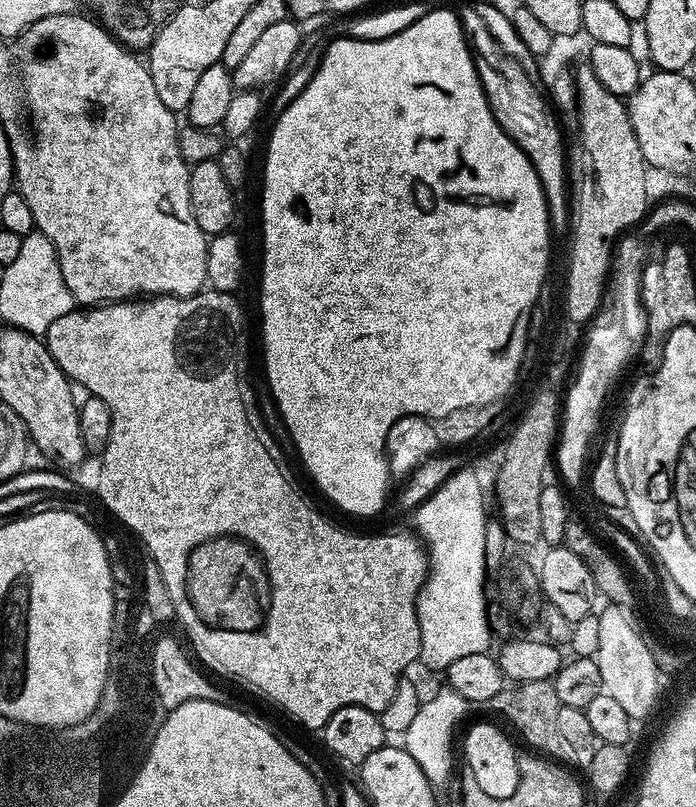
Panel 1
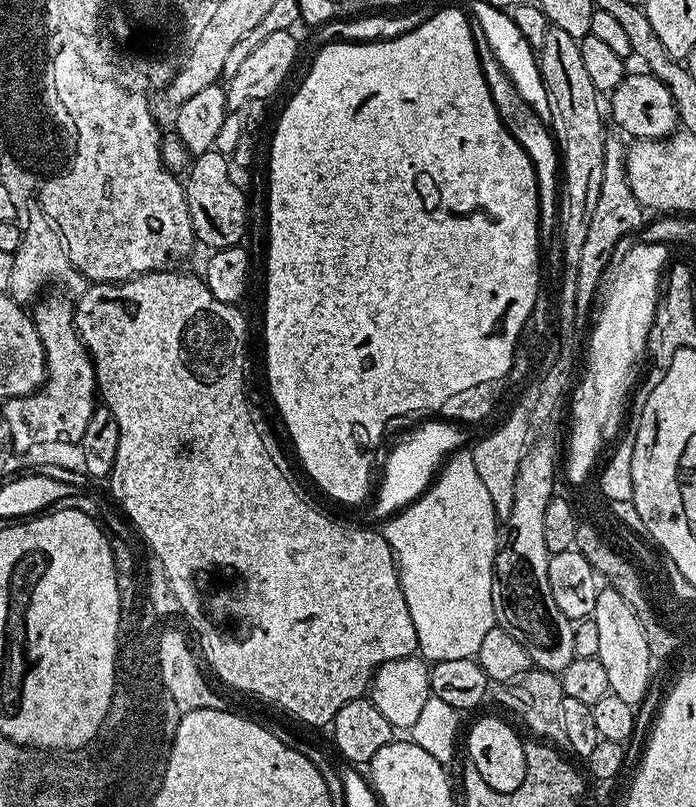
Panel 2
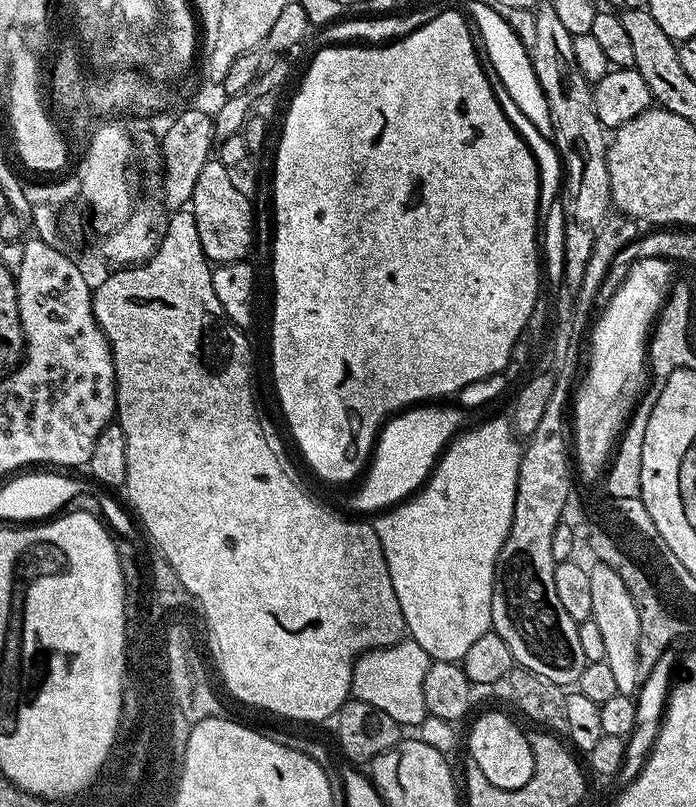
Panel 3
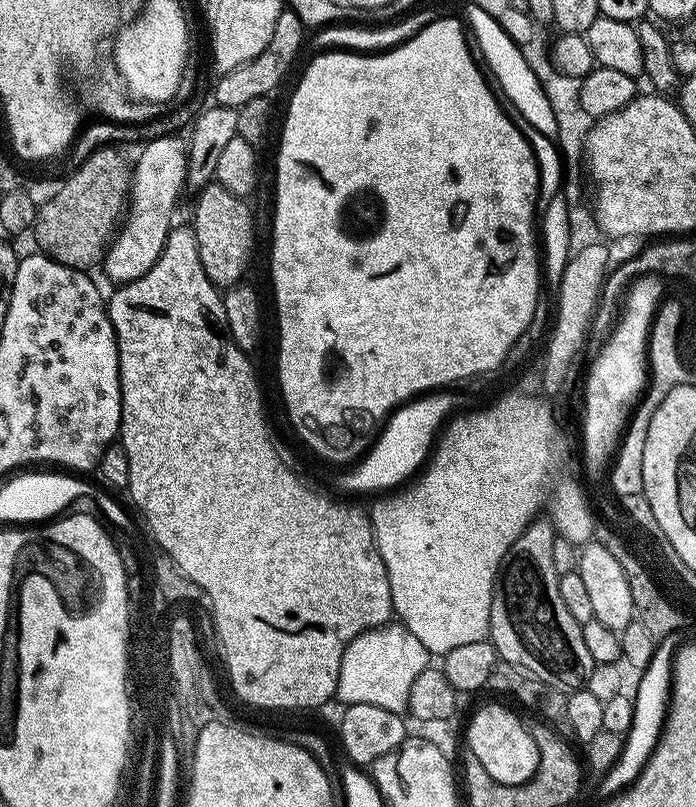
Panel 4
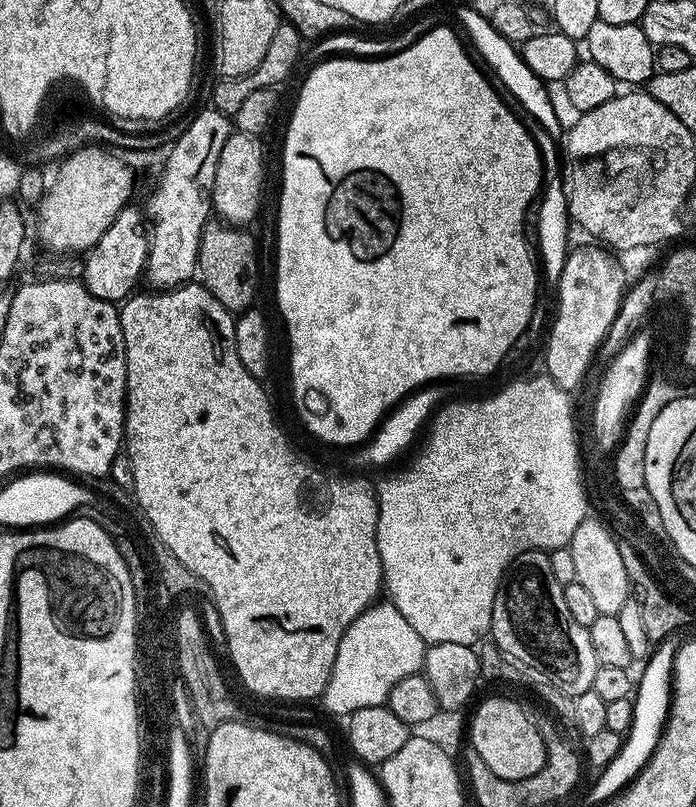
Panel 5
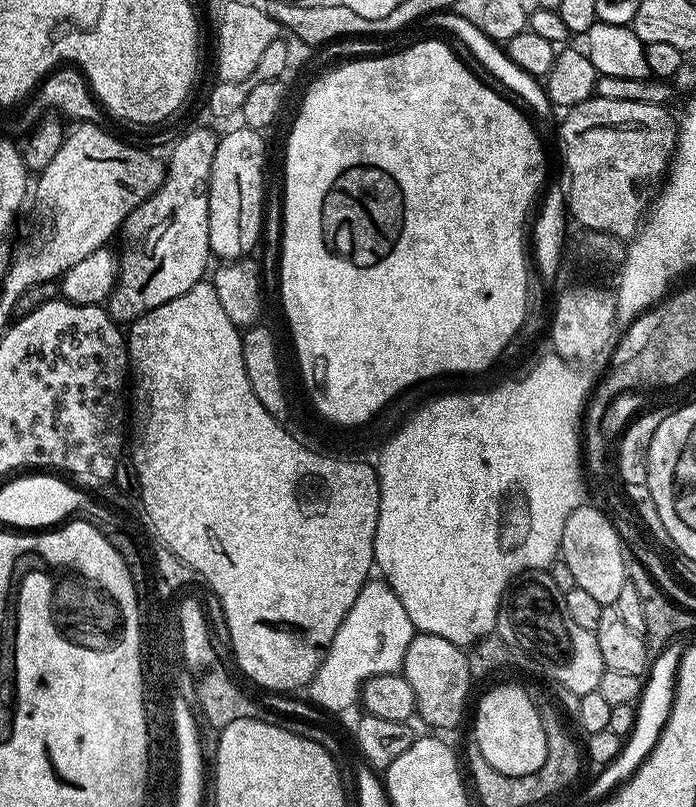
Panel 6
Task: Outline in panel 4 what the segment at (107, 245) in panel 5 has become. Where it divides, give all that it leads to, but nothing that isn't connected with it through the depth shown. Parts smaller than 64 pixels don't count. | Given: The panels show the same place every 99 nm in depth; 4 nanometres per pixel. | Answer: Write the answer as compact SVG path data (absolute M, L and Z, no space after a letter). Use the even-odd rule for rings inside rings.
M183 135L154 138L139 150L140 157L134 160L132 169L131 195L126 215L102 261L102 271L116 286L142 278L142 274L146 274L146 270L158 262L168 241L168 233L174 227L172 215L176 212L176 203L180 195L186 192L188 183L188 145Z

